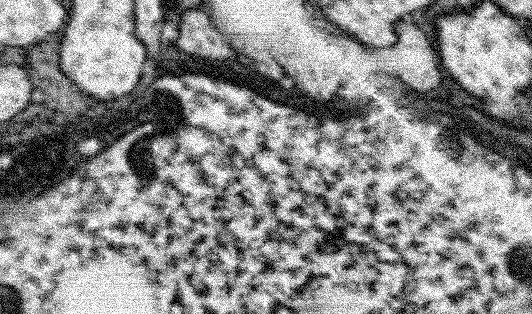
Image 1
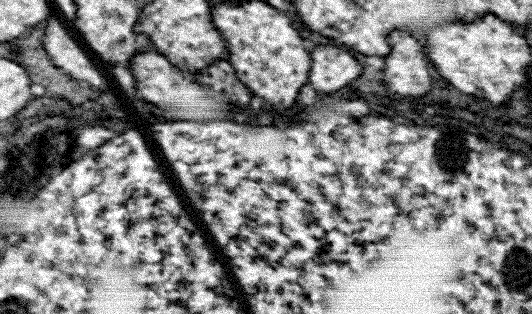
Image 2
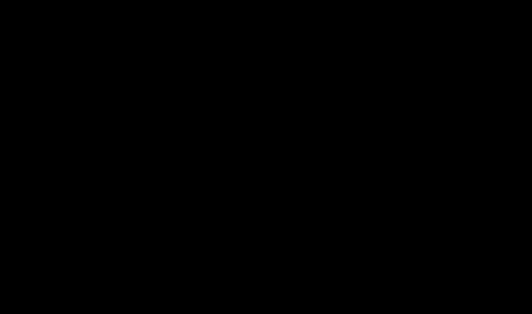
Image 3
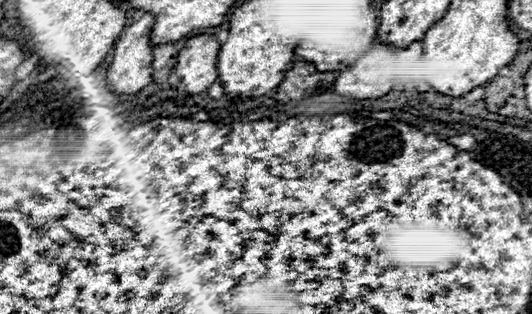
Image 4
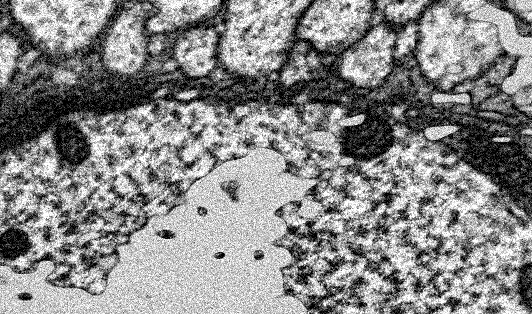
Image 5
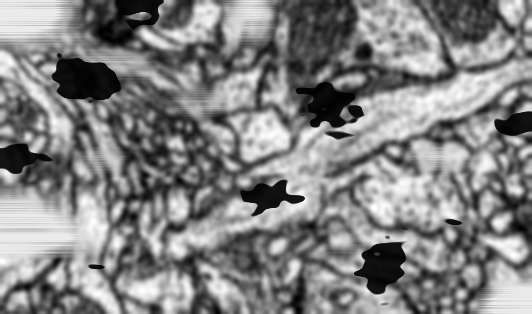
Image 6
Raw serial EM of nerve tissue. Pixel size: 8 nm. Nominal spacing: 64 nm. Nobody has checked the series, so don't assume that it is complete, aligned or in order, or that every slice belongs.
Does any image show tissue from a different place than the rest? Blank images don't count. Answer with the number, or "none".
6

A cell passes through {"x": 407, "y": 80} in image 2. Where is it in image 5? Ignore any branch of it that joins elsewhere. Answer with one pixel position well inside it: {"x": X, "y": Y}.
{"x": 123, "y": 52}

